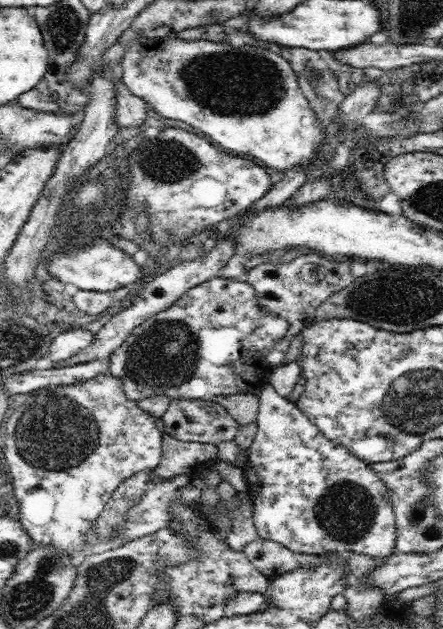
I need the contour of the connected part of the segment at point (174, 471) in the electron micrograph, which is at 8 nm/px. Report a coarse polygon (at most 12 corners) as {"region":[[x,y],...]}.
{"region":[[163,429],[151,484],[217,459],[216,444],[186,443]]}

